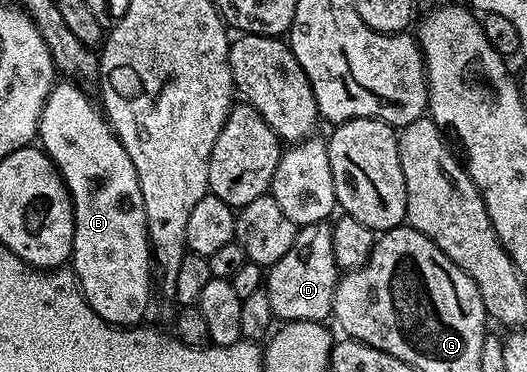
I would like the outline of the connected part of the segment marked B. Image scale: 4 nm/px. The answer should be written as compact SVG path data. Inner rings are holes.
M59 81L52 89L42 109L38 125L37 141L41 149L62 173L64 184L74 201L74 252L72 269L78 279L82 295L88 300L92 312L108 324L127 327L143 321L150 306L150 270L152 271L152 247L146 227L144 196L140 192L140 180L132 164L132 156L110 127L99 103L85 94L87 92L75 81Z

